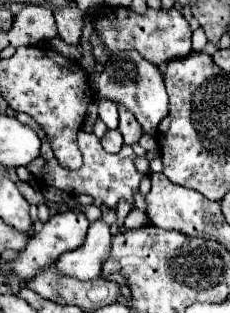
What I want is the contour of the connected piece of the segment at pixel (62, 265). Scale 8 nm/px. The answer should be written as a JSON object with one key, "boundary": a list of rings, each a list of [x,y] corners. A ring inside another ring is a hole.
{"boundary":[[[102,219],[90,223],[86,241],[78,249],[64,253],[56,261],[58,273],[70,275],[70,277],[76,277],[82,281],[96,279],[102,271],[102,263],[110,255],[110,243],[112,243],[110,225],[106,225]]]}

